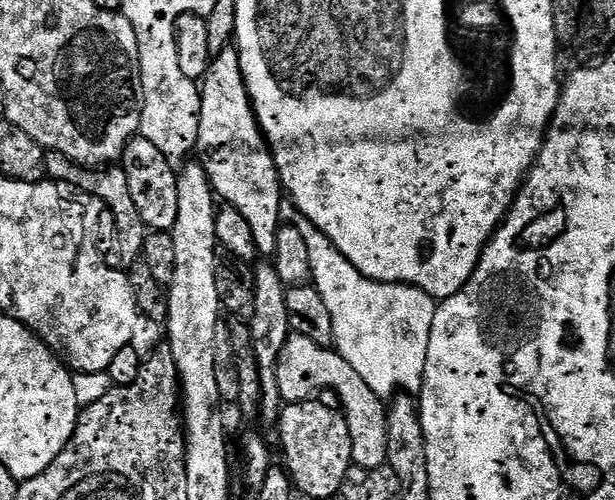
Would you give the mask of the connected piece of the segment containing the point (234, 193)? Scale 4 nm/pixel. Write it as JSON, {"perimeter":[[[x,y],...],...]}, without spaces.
{"perimeter":[[[226,48],[212,55],[209,69],[199,82],[199,89],[201,119],[195,151],[199,164],[207,172],[214,195],[224,205],[234,206],[243,215],[243,220],[247,220],[251,236],[255,236],[258,255],[271,256],[275,250],[277,229],[283,224],[283,191],[277,180],[273,154],[269,151],[265,135],[261,133],[257,117],[253,115],[253,102],[245,87],[236,49]]]}

